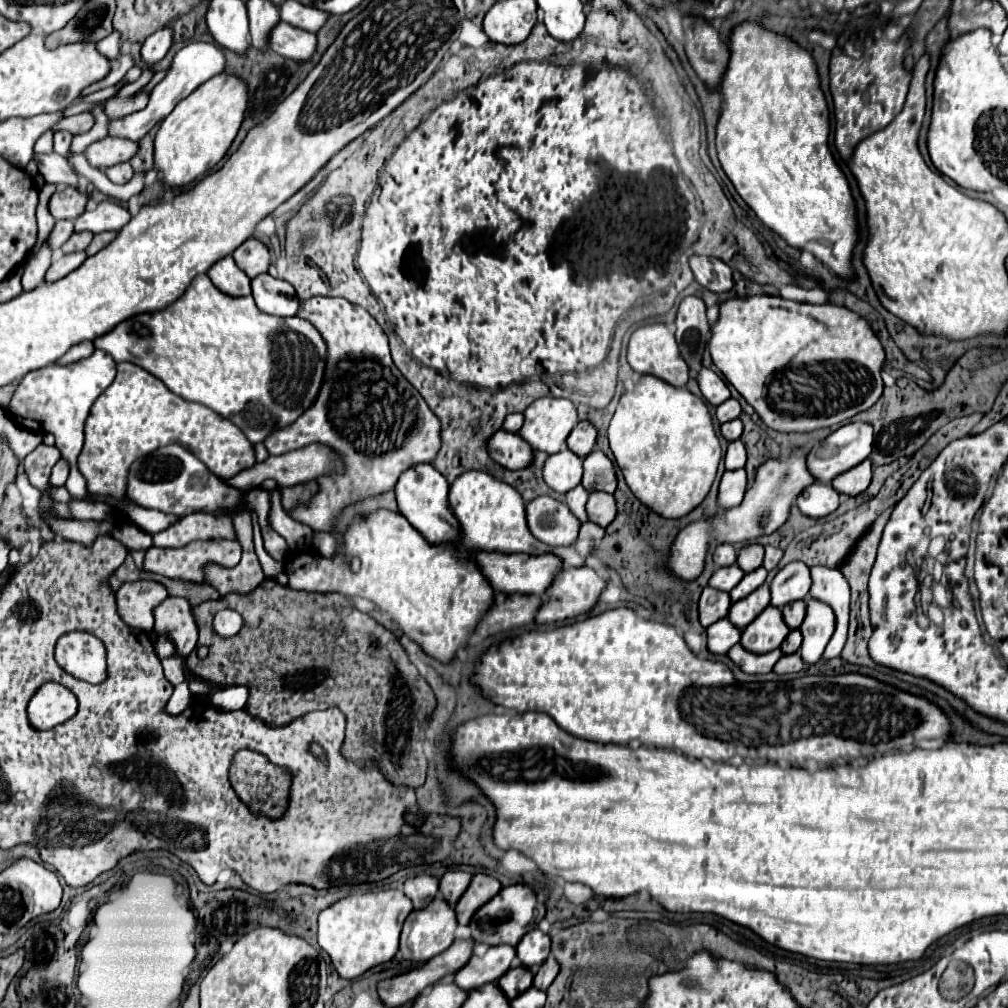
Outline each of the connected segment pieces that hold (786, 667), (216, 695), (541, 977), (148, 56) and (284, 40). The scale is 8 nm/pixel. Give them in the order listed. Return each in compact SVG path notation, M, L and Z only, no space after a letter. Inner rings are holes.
M791 654L791 656L781 656L781 660L775 664L773 672L791 674L791 672L799 672L803 668L805 668L805 664L801 662L801 656L799 654Z
M231 686L217 690L209 696L209 704L217 708L219 712L231 712L231 710L241 710L247 702L247 690L243 686Z
M549 956L549 958L541 964L539 972L535 974L533 986L537 986L539 990L547 990L549 984L555 980L557 974L559 974L559 962L557 962L553 956Z
M161 28L155 34L151 34L143 42L143 48L141 48L141 56L143 56L145 64L153 66L155 62L159 62L167 54L171 44L173 44L173 30L171 28Z
M279 22L269 34L269 48L283 58L293 58L295 62L307 62L317 46L315 34Z

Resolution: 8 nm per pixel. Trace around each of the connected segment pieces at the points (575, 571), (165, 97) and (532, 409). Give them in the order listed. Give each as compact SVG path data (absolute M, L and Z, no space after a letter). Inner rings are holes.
M563 568L547 588L549 598L545 598L537 610L535 622L551 624L581 616L593 608L603 588L605 582L593 568Z
M191 42L191 44L187 44L185 48L181 48L177 52L177 56L175 56L175 60L173 60L173 64L169 68L169 74L165 76L165 80L161 80L153 88L147 108L139 110L137 114L129 114L129 118L125 118L121 122L109 122L109 134L139 142L155 124L163 122L183 98L187 98L197 86L201 86L209 78L221 74L223 68L225 68L225 52L223 52L221 46L215 46L215 44L209 44L209 42Z
M539 398L525 410L525 424L519 434L533 450L555 454L565 448L565 440L577 422L577 408L571 400Z

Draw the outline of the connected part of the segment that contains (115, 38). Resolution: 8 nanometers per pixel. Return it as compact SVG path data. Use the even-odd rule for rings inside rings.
M113 32L113 34L109 34L107 38L103 38L97 46L99 46L99 50L101 52L105 52L109 58L111 56L119 56L119 52L121 52L121 38L119 38L121 34L119 32Z

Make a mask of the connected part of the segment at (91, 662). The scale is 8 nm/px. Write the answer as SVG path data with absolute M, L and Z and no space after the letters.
M69 632L57 640L57 664L79 680L101 684L105 680L105 646L93 634Z

